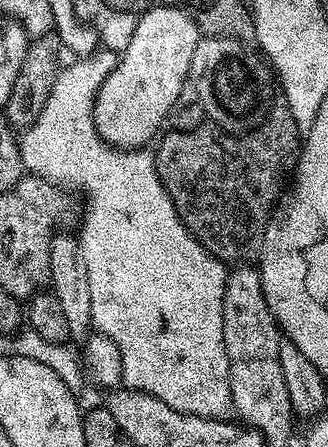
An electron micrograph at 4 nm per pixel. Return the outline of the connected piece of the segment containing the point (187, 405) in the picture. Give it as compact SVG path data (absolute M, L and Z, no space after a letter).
M98 48L91 54L76 57L67 66L64 65L56 76L56 83L49 94L49 100L45 103L36 122L22 131L19 138L19 151L23 161L24 171L30 172L36 177L46 178L48 182L54 182L60 188L72 186L75 190L84 190L87 193L87 203L83 206L83 223L77 229L81 256L85 260L85 272L89 272L89 308L91 309L91 324L98 333L109 336L113 344L121 352L121 372L123 373L122 385L129 390L140 390L173 408L182 414L189 416L201 416L202 418L223 418L226 410L232 409L231 389L229 388L229 356L225 352L225 332L223 331L223 301L225 300L225 280L228 267L217 261L210 252L204 248L197 239L185 228L183 221L177 216L177 208L173 208L173 200L165 192L161 180L157 176L155 167L155 155L147 148L120 148L111 146L104 138L100 138L95 121L93 120L93 104L95 93L105 84L105 76L113 72L119 65L120 55L114 50Z

